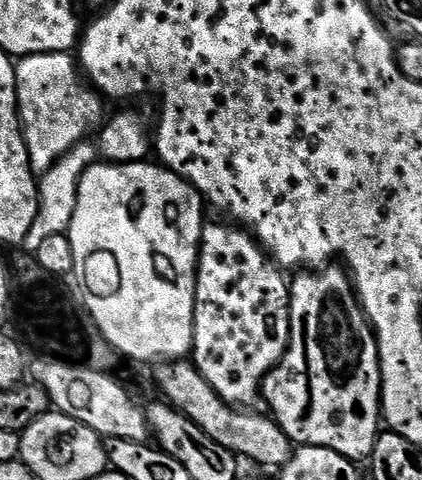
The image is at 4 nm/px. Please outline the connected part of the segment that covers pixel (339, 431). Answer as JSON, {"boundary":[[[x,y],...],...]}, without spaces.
{"boundary":[[[324,267],[319,271],[300,271],[291,278],[290,288],[292,291],[292,314],[290,315],[290,339],[288,340],[288,350],[284,352],[284,358],[279,365],[268,375],[272,378],[269,381],[264,378],[264,387],[268,394],[264,396],[266,401],[272,397],[272,401],[267,404],[271,416],[274,418],[281,431],[287,435],[289,441],[297,446],[317,445],[326,447],[330,451],[338,451],[338,455],[348,458],[349,461],[357,463],[367,462],[374,451],[374,443],[382,432],[382,402],[380,400],[380,344],[376,341],[376,333],[368,323],[368,317],[360,307],[360,298],[356,296],[356,290],[352,283],[352,278],[343,268]]]}

